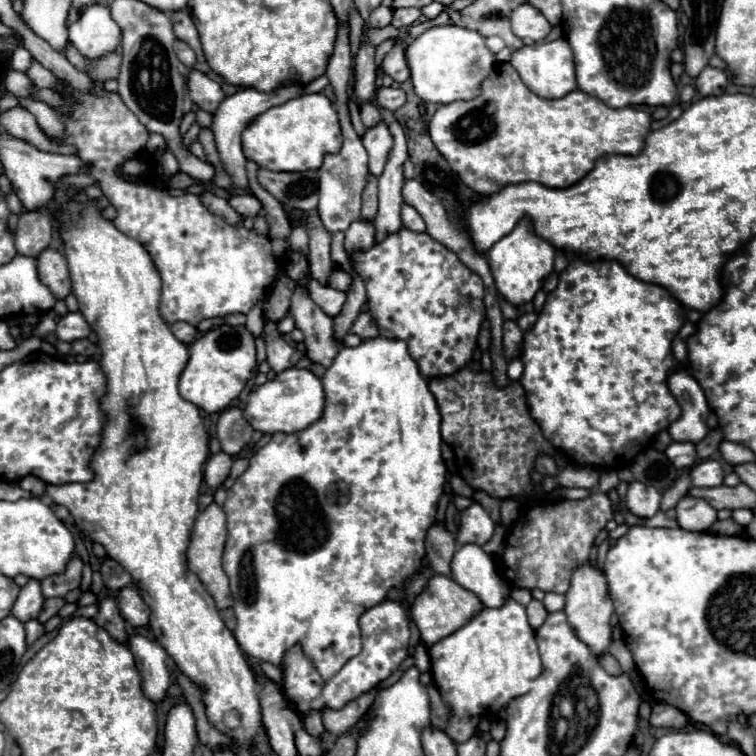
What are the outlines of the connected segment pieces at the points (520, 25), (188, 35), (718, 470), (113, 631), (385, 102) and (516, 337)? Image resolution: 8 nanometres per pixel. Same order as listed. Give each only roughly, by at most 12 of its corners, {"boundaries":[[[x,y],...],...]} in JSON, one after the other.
{"boundaries":[[[535,6],[511,14],[511,30],[525,42],[539,42],[551,24]],[[187,10],[173,12],[175,36],[205,62],[197,28]],[[701,460],[691,468],[691,484],[713,488],[723,484],[717,460]],[[113,596],[99,600],[95,622],[117,642],[127,642],[127,624]],[[397,88],[377,90],[377,106],[397,110],[405,104],[405,92]],[[517,322],[503,324],[507,360],[519,356],[523,330]]]}

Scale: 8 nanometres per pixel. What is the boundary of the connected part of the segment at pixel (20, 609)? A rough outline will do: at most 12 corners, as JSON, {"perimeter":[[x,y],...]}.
{"perimeter":[[29,580],[13,604],[19,622],[35,620],[43,608],[37,580]]}

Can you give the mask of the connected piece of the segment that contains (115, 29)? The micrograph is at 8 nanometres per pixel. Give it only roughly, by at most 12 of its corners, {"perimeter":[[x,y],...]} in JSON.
{"perimeter":[[87,6],[69,42],[89,60],[117,50],[121,28],[109,8]]}

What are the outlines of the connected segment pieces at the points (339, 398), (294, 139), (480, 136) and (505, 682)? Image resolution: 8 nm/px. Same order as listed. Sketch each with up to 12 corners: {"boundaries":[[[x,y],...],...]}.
{"boundaries":[[[405,340],[223,510],[235,638],[331,678],[421,568],[447,468]],[[325,94],[259,114],[243,154],[277,172],[317,170],[341,144]],[[509,62],[439,106],[431,140],[481,196],[569,188],[637,156],[651,116],[543,100]],[[505,598],[429,648],[459,744],[543,672]]]}

